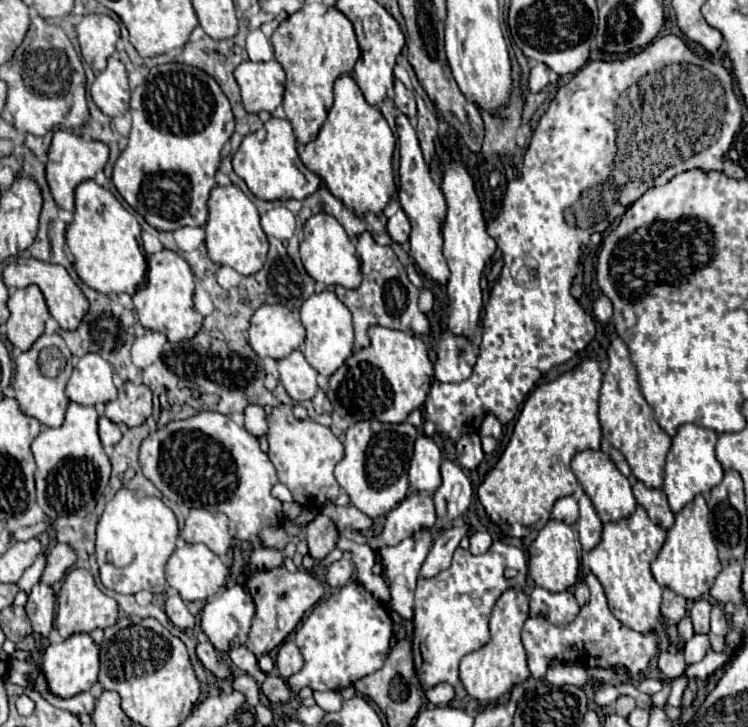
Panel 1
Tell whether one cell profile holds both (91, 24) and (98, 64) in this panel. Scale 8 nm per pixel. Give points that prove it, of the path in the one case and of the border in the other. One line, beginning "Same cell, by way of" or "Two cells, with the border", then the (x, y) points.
Same cell, by way of (98, 44)

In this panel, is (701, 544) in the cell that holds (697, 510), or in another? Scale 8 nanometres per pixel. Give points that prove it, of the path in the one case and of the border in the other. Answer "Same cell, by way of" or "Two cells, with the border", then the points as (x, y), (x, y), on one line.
Same cell, by way of (699, 527)

